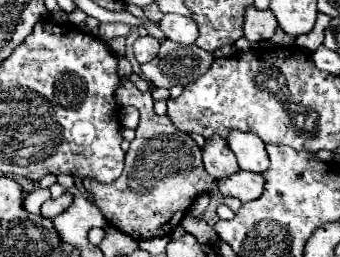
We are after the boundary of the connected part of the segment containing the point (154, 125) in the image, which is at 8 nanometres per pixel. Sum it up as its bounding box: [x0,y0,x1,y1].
[82,79,216,241]

